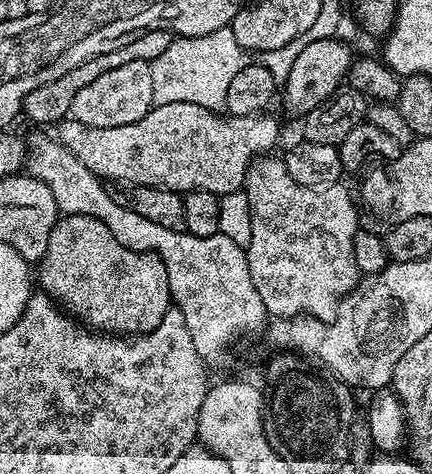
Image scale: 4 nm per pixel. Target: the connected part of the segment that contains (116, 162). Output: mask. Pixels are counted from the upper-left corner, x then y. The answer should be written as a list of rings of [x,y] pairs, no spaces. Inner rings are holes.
[[[165,103],[155,105],[144,117],[137,119],[137,123],[121,127],[93,127],[74,119],[60,120],[57,125],[57,140],[66,149],[73,151],[73,155],[77,155],[77,159],[81,159],[81,163],[85,163],[85,167],[89,167],[89,171],[93,171],[104,182],[158,185],[174,189],[180,195],[190,189],[205,189],[222,195],[242,190],[247,180],[247,168],[256,154],[270,154],[274,150],[271,148],[278,143],[279,125],[267,116],[256,116],[248,123],[243,119],[228,120],[222,112],[199,107],[197,103]]]

